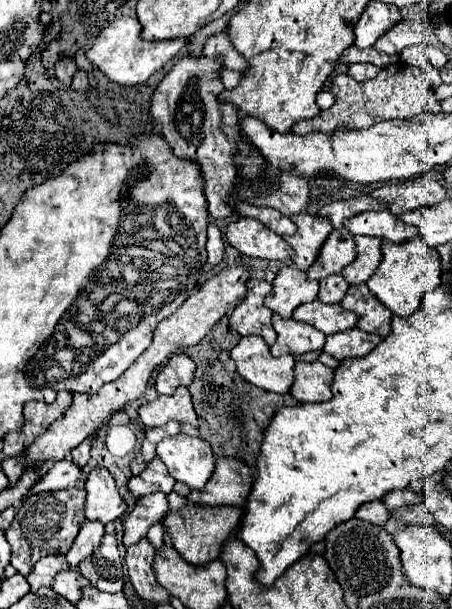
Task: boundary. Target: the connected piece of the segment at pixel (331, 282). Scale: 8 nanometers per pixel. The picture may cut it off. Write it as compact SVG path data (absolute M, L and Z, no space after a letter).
M341 273L325 277L323 281L319 281L319 301L323 303L341 303L343 295L347 293L349 283L345 281L345 277Z

